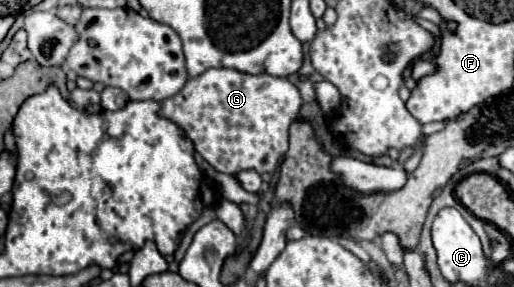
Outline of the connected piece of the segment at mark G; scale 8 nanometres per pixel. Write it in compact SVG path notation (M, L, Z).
M207 69L199 77L187 81L187 85L175 97L159 103L159 115L179 125L193 141L195 151L213 165L219 173L237 173L241 169L257 169L257 173L273 173L279 159L289 147L289 125L297 119L301 107L301 95L293 83L283 77L267 73L249 75L235 69Z

